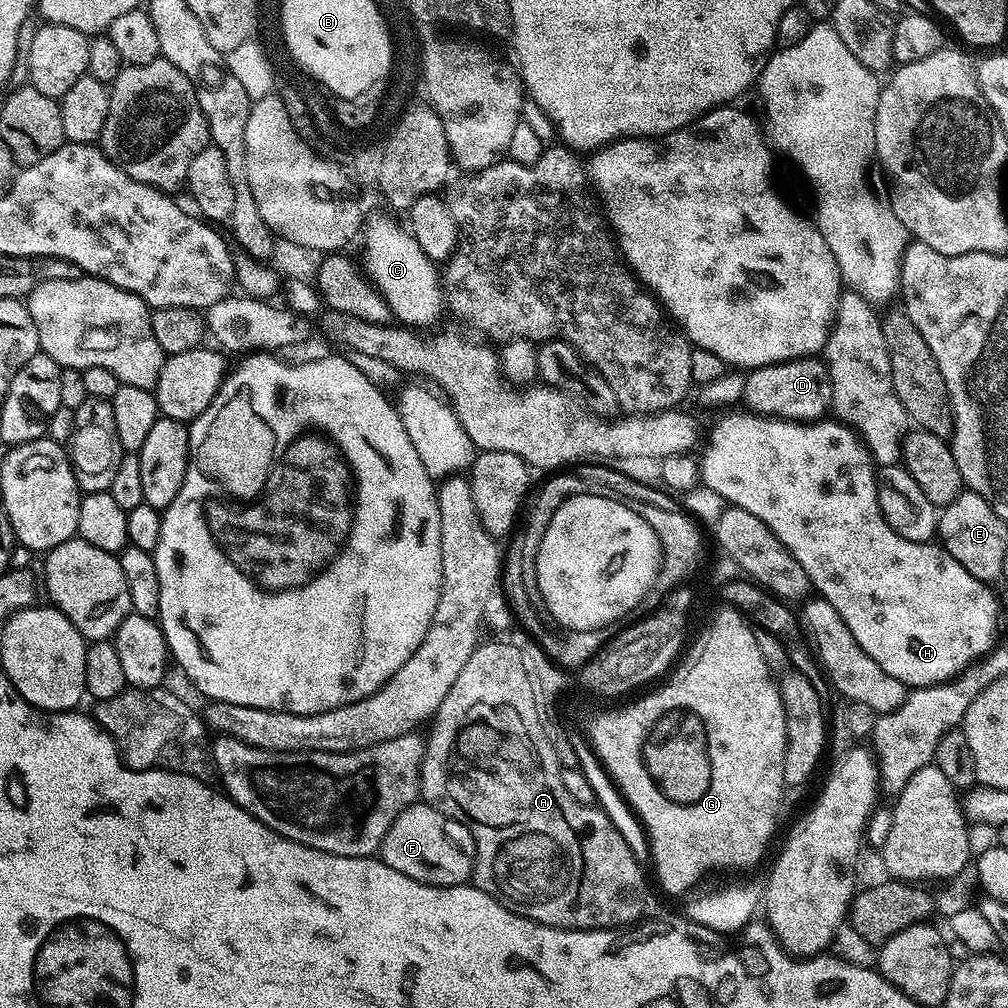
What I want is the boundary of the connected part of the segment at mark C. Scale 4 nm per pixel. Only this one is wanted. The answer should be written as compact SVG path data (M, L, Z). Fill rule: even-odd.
M387 211L370 213L364 221L364 268L367 279L380 297L388 303L388 311L401 325L413 330L428 328L442 312L442 284L438 279L437 265L424 253L411 231L400 224Z

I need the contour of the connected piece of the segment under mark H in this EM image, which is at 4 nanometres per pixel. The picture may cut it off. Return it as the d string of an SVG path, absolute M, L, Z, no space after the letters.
M743 411L735 412L721 415L724 417L717 422L716 429L712 432L708 450L704 457L702 455L699 457L700 479L703 487L717 492L721 499L733 508L750 510L750 514L754 514L754 518L762 518L762 522L766 522L766 526L770 526L770 530L779 538L782 546L786 546L786 550L790 550L794 554L794 558L798 558L802 570L806 570L806 574L810 578L813 589L819 593L823 600L830 602L830 606L834 606L834 610L838 610L842 622L846 622L846 626L850 630L850 634L854 634L858 646L862 646L862 650L866 650L866 654L870 654L870 658L874 658L874 662L878 662L878 666L882 666L882 670L886 670L886 674L894 674L894 678L898 678L898 682L902 682L909 689L946 684L957 679L961 672L965 672L972 664L984 659L996 648L998 644L996 631L1000 628L1000 604L996 601L995 594L988 589L991 587L985 581L974 578L974 574L970 574L970 570L958 566L958 562L954 562L954 558L950 558L948 551L939 543L910 542L906 538L902 538L902 534L895 532L884 521L876 494L877 469L874 467L874 461L868 455L863 441L848 425L841 424L832 418L825 418L819 422L797 422L745 414Z

